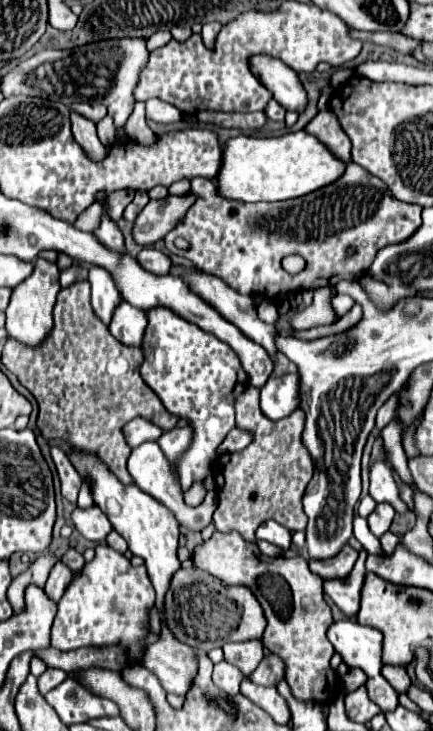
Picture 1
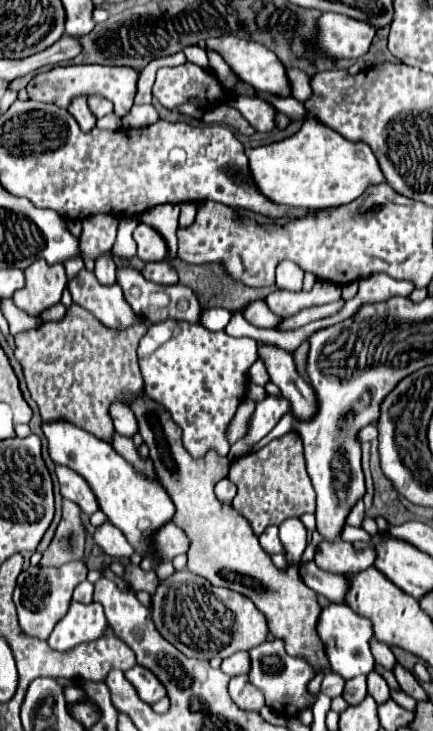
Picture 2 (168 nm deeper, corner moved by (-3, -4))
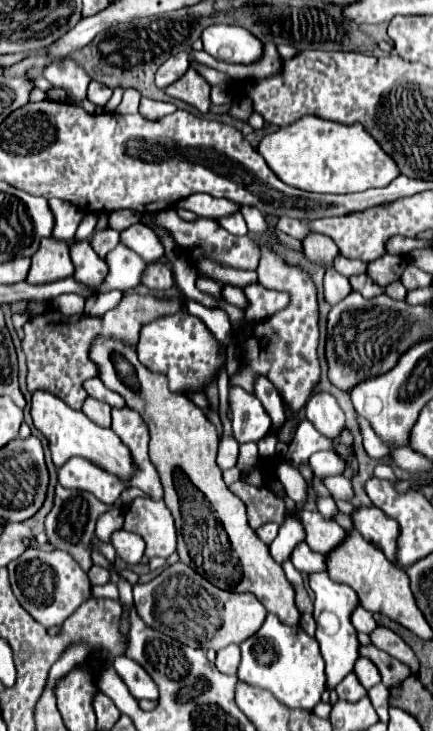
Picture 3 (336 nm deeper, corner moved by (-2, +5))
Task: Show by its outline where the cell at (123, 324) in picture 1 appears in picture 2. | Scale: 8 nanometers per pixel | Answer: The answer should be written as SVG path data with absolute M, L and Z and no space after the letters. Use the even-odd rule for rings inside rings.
M85 268L69 282L69 292L73 302L93 312L93 316L111 330L123 330L141 322L123 298L119 284L101 286L95 274Z

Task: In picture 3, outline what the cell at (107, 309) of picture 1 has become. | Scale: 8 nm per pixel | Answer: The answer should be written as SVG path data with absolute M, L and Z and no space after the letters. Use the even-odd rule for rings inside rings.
M106 227L106 229L100 229L96 231L92 237L90 237L90 243L92 243L92 249L104 259L116 245L118 245L118 231Z

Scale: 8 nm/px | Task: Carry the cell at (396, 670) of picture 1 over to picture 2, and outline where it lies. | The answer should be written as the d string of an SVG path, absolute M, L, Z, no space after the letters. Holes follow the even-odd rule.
M373 640L373 656L375 656L375 662L379 666L383 666L385 670L393 670L395 664L397 664L391 648L385 646L385 644L381 644L381 642L377 642L377 640Z

